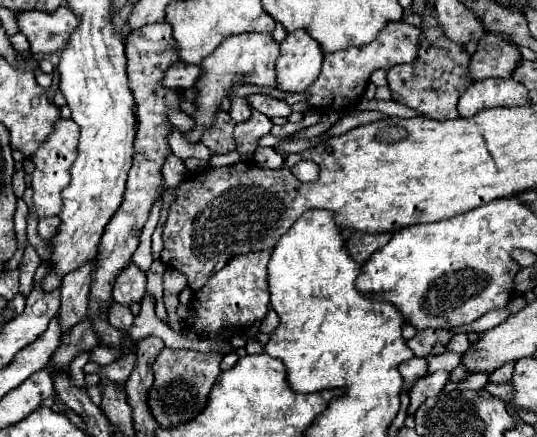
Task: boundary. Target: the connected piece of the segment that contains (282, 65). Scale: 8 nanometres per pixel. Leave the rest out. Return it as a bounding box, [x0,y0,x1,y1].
[276,29,324,93]

